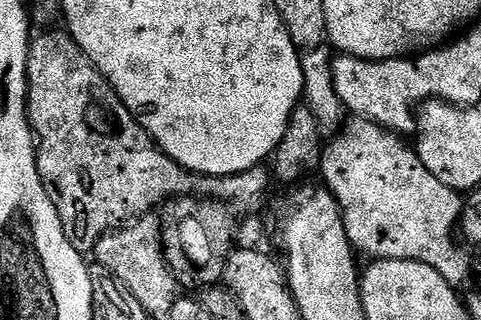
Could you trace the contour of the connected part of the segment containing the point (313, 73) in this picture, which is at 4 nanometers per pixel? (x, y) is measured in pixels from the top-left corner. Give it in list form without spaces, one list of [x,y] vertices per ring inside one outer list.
[[[328,45],[317,47],[314,50],[304,51],[301,54],[303,65],[305,108],[308,107],[313,119],[316,121],[317,129],[303,129],[298,123],[289,124],[280,146],[274,153],[276,159],[276,173],[284,181],[299,182],[306,173],[317,172],[322,162],[322,153],[325,135],[337,134],[342,127],[344,106],[337,97],[337,91],[333,81],[333,61],[335,50]]]

